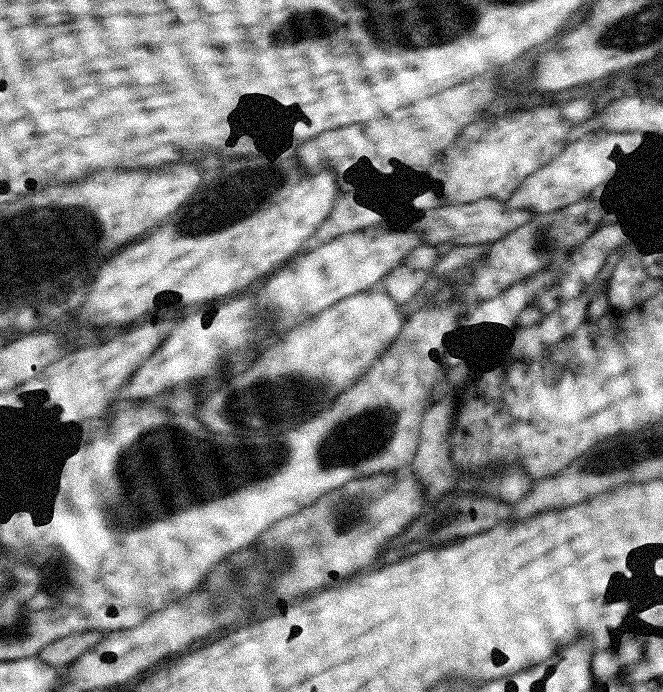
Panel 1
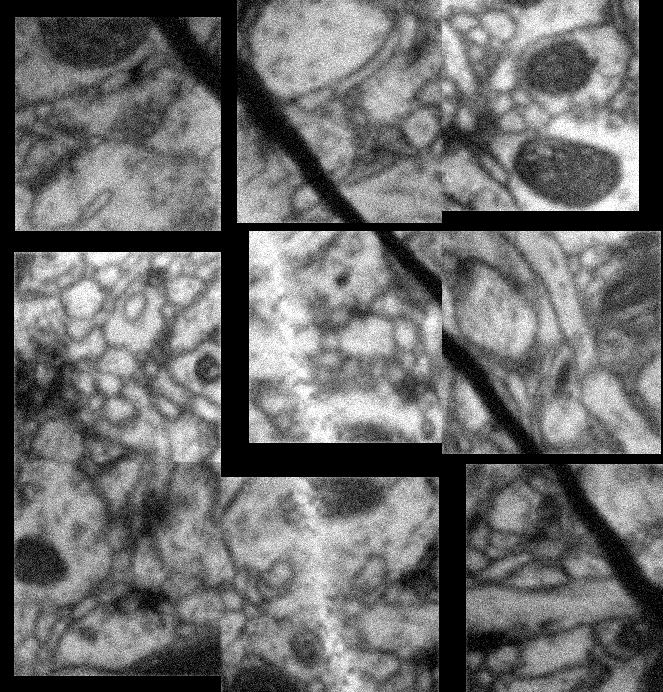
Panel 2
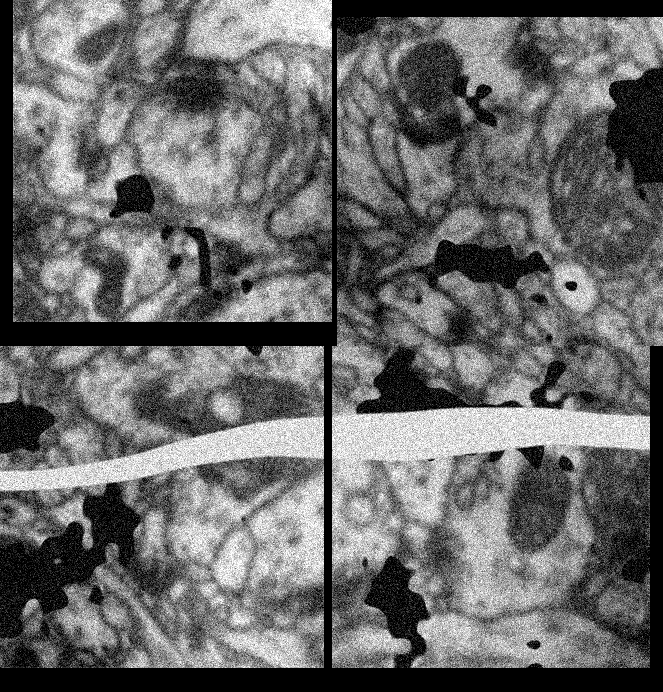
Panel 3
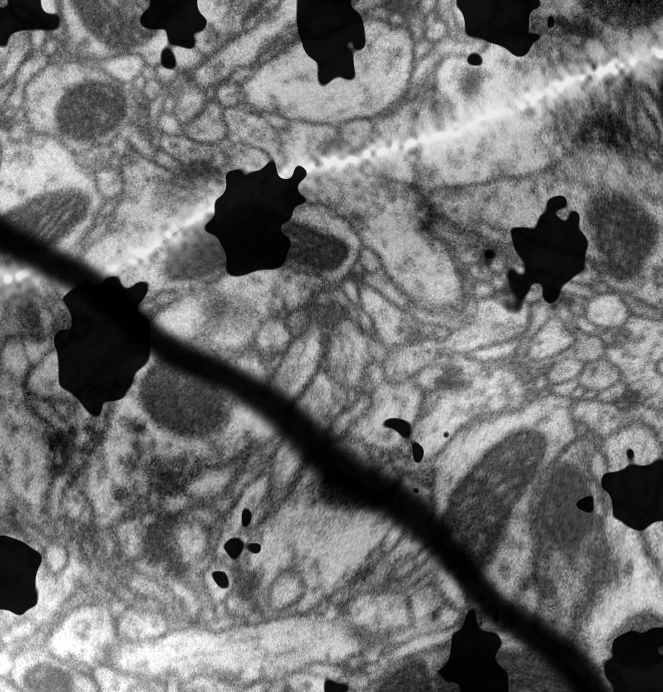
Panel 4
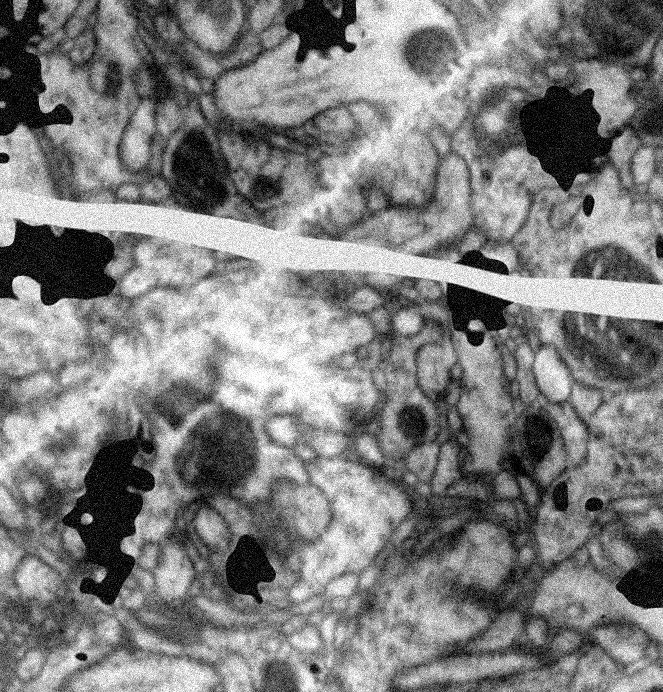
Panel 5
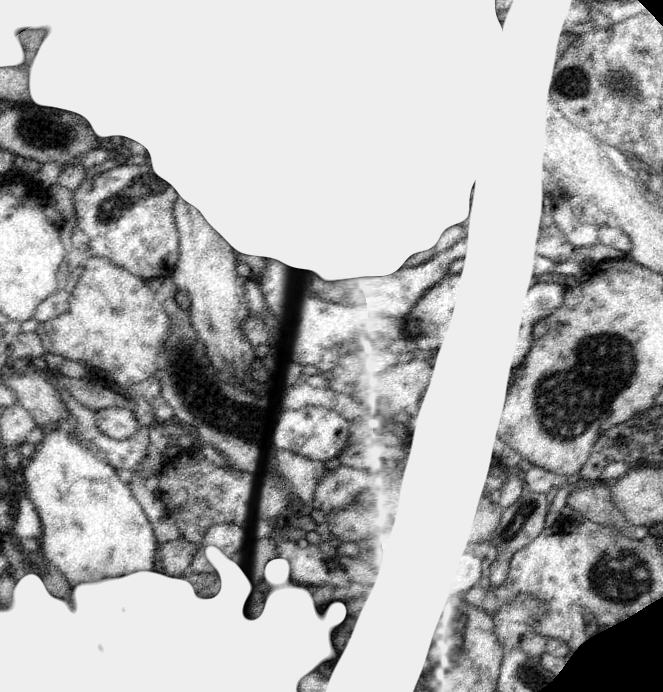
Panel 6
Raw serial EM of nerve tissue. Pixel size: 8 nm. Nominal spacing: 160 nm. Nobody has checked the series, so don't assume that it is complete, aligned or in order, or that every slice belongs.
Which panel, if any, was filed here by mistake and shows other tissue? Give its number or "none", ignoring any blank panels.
1

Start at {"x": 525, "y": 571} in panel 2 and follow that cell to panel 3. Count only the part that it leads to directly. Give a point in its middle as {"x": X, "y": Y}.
{"x": 115, "y": 611}

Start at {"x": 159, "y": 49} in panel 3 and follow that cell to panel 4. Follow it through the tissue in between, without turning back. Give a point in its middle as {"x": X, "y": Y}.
{"x": 205, "y": 129}

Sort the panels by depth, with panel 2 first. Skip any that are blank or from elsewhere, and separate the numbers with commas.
2, 4, 6, 3, 5

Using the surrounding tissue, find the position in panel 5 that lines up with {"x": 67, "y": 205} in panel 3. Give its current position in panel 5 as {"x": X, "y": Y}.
{"x": 141, "y": 145}

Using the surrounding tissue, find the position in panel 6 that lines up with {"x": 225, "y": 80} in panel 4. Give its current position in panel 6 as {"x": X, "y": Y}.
{"x": 32, "y": 470}

